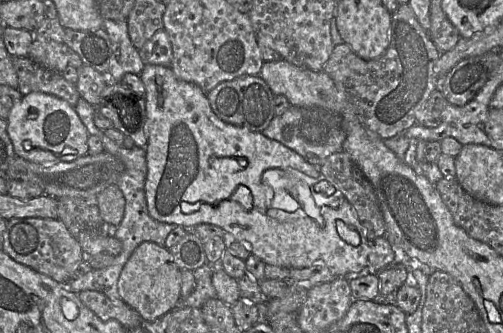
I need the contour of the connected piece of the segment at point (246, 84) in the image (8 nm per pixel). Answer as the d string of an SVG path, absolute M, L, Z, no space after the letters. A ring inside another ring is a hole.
M241 76L222 82L207 92L206 97L214 114L220 120L236 127L261 133L275 117L275 95L259 76Z

